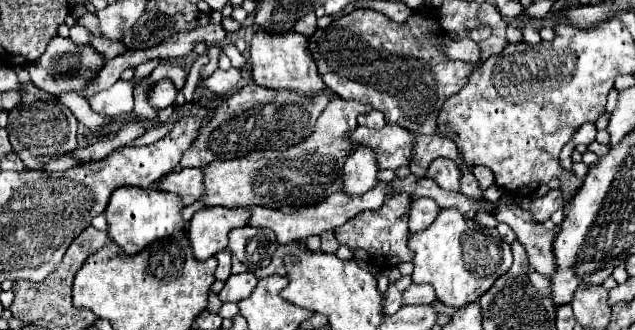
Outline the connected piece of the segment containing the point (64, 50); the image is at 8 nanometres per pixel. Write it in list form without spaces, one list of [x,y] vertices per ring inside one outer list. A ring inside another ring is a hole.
[[[55,36],[51,38],[47,50],[43,52],[41,58],[29,64],[29,74],[31,82],[49,92],[49,94],[61,94],[61,92],[73,92],[73,90],[83,90],[103,68],[103,58],[101,54],[91,46],[91,44],[75,44],[71,38],[61,38]]]

